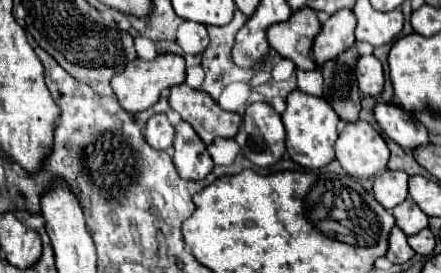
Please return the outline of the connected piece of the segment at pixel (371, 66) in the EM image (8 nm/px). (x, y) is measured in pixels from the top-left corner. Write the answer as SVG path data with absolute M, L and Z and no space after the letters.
M372 54L358 56L356 78L358 78L358 86L360 86L362 94L370 94L370 96L380 94L382 86L384 86L384 72L382 72L380 60Z

